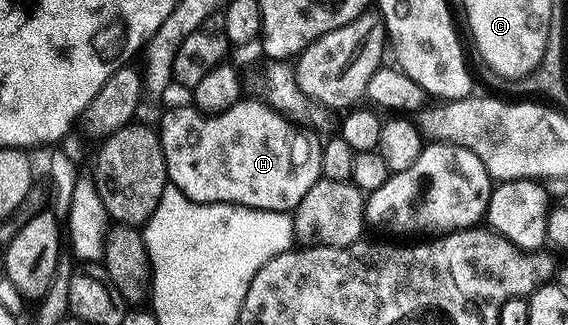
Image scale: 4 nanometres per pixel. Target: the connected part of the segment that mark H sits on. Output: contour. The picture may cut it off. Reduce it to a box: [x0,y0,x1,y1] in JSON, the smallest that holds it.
[158,99,323,213]

